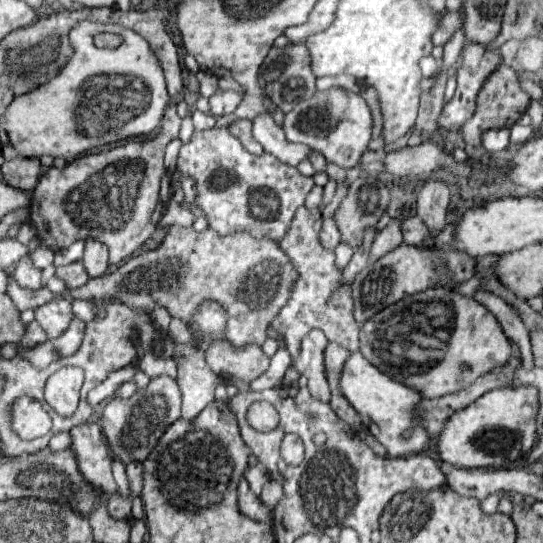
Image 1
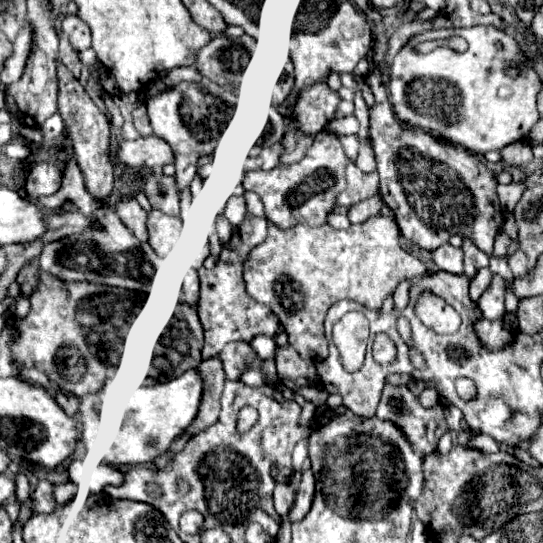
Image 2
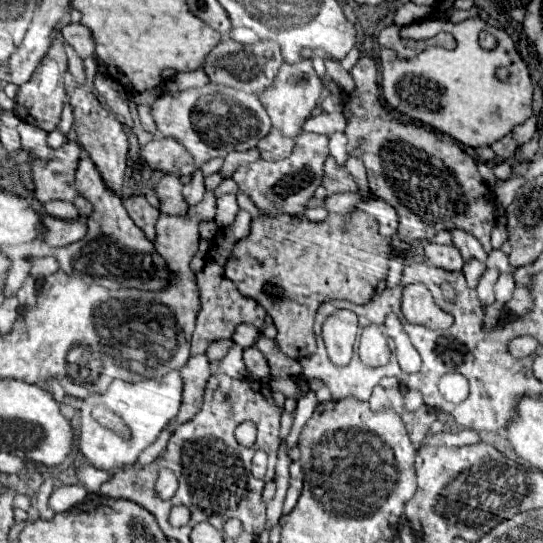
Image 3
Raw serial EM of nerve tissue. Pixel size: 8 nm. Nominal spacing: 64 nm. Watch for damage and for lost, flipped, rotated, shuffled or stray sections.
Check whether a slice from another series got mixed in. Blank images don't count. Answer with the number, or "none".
none

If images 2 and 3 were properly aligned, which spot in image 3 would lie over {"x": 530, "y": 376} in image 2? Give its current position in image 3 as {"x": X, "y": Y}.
{"x": 521, "y": 373}

